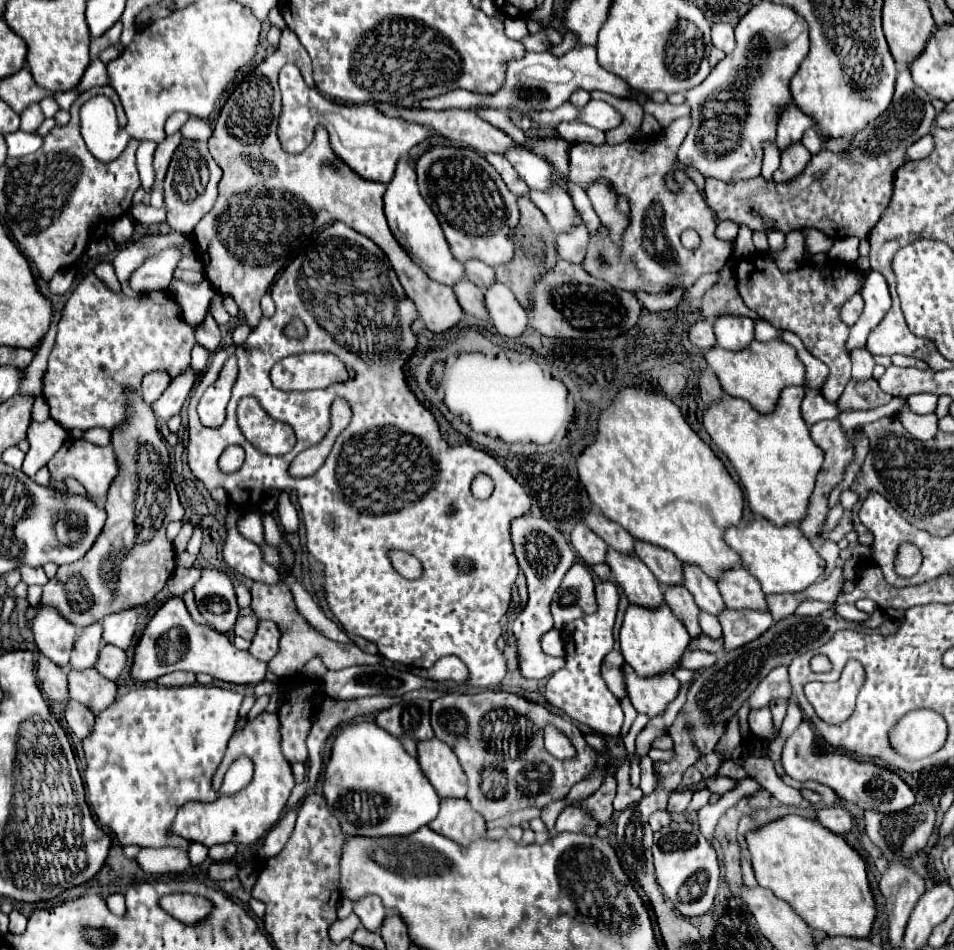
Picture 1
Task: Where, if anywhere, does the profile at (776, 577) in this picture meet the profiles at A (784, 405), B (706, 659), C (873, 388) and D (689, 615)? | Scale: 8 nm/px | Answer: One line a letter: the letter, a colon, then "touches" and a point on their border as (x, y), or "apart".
A: touches (773, 523)
B: apart
C: apart
D: apart

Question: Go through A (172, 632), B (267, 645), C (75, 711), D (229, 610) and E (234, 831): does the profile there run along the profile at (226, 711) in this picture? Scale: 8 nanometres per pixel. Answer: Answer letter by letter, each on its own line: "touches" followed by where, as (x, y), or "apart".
A: touches (145, 683)
B: apart
C: touches (91, 728)
D: apart
E: touches (176, 814)

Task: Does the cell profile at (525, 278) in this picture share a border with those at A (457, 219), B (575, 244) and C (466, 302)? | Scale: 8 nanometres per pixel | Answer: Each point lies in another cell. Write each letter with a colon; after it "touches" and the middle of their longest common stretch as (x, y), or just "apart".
A: touches (511, 234)
B: touches (555, 246)
C: apart

